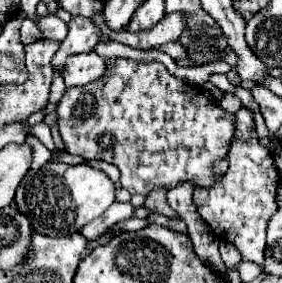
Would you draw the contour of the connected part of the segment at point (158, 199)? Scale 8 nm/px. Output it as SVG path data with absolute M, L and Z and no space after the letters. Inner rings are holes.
M157 189L153 193L147 195L147 201L145 201L145 207L155 213L155 215L165 215L165 217L171 217L171 219L179 219L179 215L167 205L165 201L165 191L163 189Z

